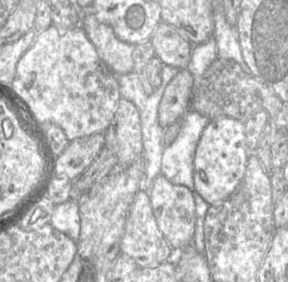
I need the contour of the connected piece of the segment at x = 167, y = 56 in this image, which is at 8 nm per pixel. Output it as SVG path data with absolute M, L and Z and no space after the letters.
M161 21L150 38L157 56L164 65L187 68L193 44L175 27Z

